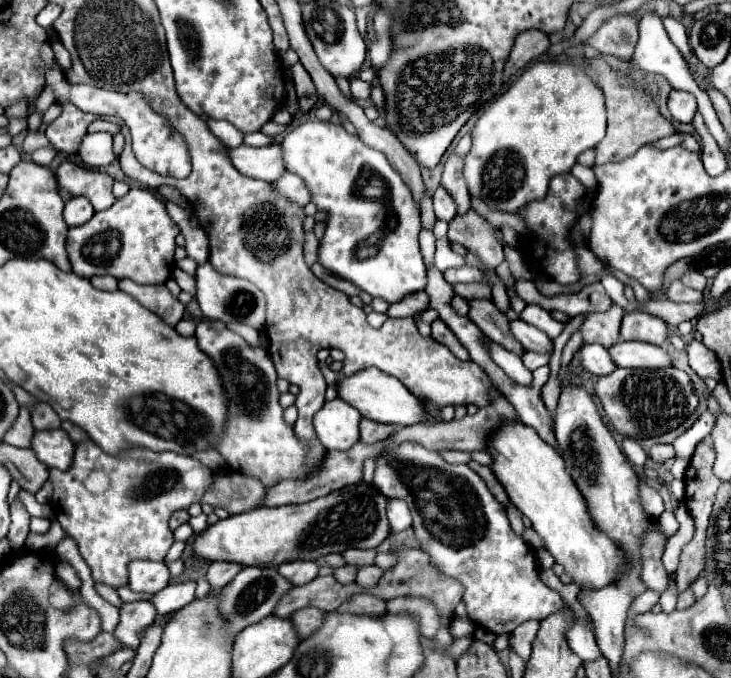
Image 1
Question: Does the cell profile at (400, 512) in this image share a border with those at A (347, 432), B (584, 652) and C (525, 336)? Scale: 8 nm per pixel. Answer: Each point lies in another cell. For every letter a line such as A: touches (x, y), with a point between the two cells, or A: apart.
A: apart
B: touches (407, 507)
C: apart

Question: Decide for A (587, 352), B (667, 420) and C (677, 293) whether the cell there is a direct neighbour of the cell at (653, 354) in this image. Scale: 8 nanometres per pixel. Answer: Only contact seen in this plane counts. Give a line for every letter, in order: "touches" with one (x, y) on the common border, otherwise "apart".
A: touches (611, 359)
B: touches (645, 368)
C: apart

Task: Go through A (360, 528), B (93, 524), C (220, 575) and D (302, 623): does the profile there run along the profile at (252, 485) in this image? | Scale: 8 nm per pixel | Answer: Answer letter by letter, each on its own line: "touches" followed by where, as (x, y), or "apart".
A: touches (247, 511)
B: touches (208, 487)
C: apart
D: apart

